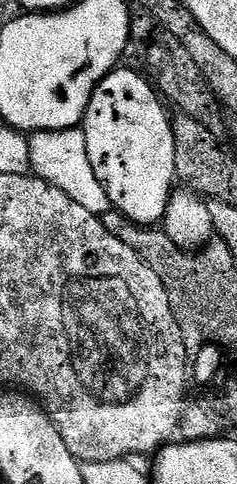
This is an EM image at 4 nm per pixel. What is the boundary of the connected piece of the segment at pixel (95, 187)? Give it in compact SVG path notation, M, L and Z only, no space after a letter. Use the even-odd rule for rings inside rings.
M81 128L36 133L29 138L29 142L30 168L33 176L60 187L60 191L64 191L68 199L76 199L76 203L80 203L80 207L85 207L88 211L99 215L111 212L108 195L100 179L96 179L92 163L88 163L88 147Z

